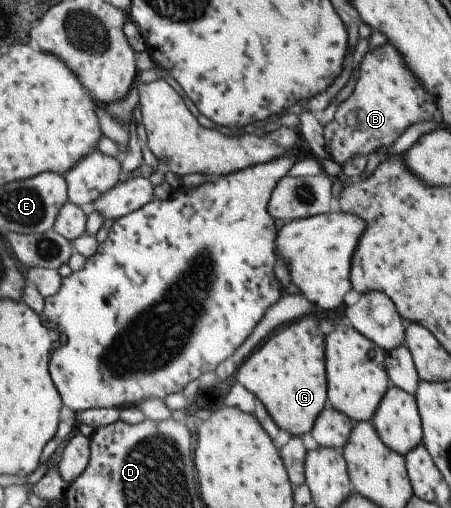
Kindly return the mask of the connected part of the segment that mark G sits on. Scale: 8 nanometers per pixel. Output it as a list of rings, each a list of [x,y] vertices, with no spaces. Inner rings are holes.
[[[314,318],[296,321],[274,334],[258,352],[238,366],[235,378],[260,399],[275,423],[292,436],[312,434],[329,400],[326,335]]]

